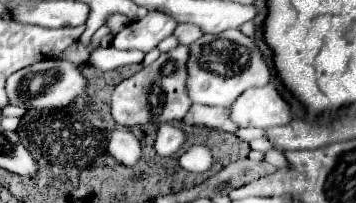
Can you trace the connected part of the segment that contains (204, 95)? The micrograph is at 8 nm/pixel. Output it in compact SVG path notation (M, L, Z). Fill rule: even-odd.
M223 30L219 34L203 34L203 38L199 38L199 42L193 42L189 48L191 48L191 54L187 60L187 94L189 94L191 102L199 102L205 106L229 108L247 88L265 86L271 80L271 72L273 72L271 60L261 56L261 52L253 44L253 40L247 38L239 30Z

